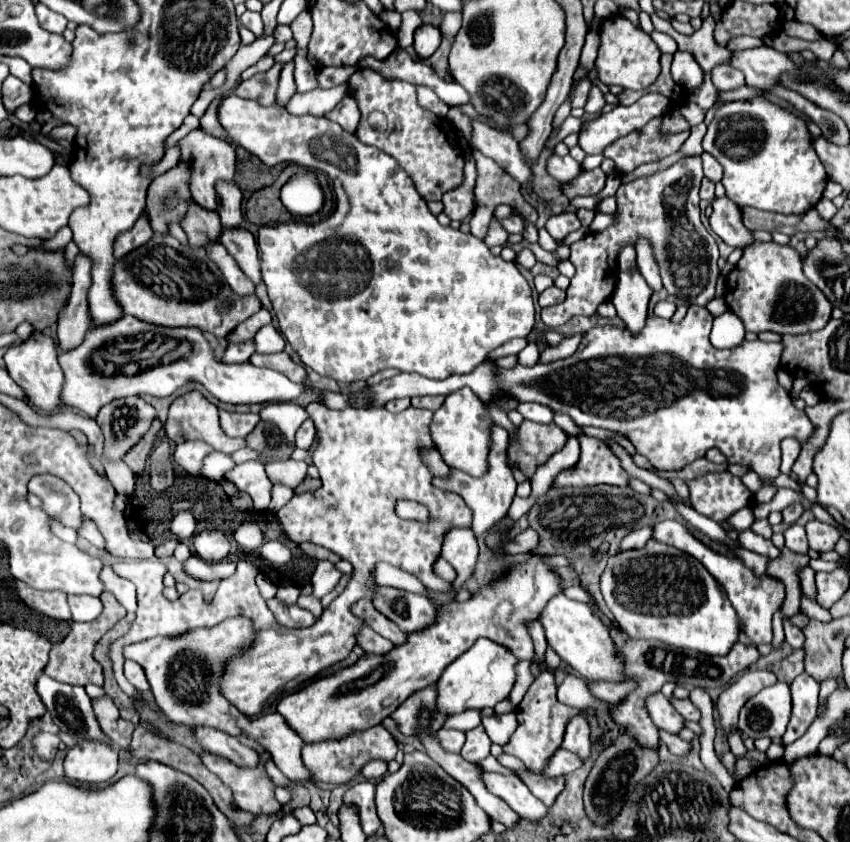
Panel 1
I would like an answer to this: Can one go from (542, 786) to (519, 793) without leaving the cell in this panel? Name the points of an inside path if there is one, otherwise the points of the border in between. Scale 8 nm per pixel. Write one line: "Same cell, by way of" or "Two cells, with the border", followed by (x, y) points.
Two cells, with the border (514, 774), (527, 785), (533, 796), (536, 796), (548, 807)

